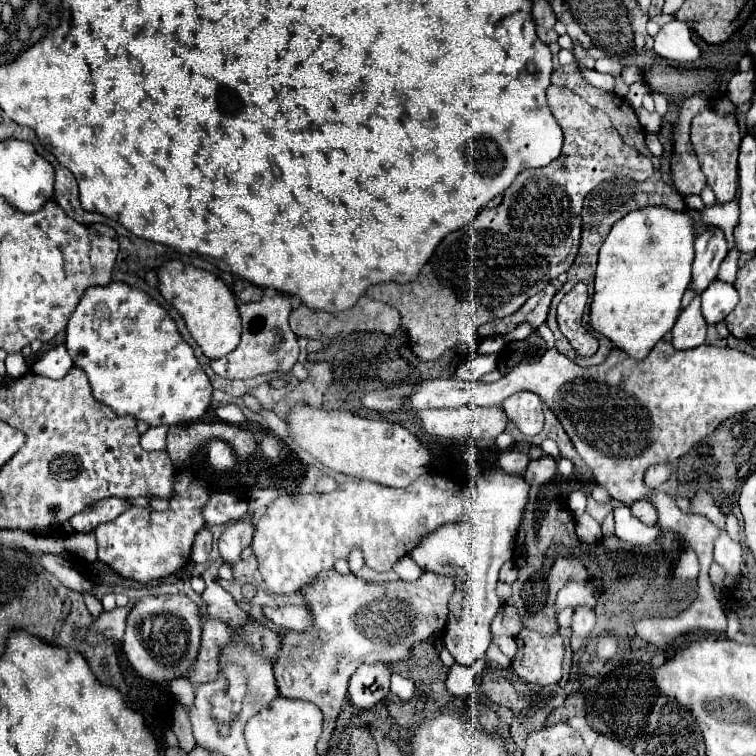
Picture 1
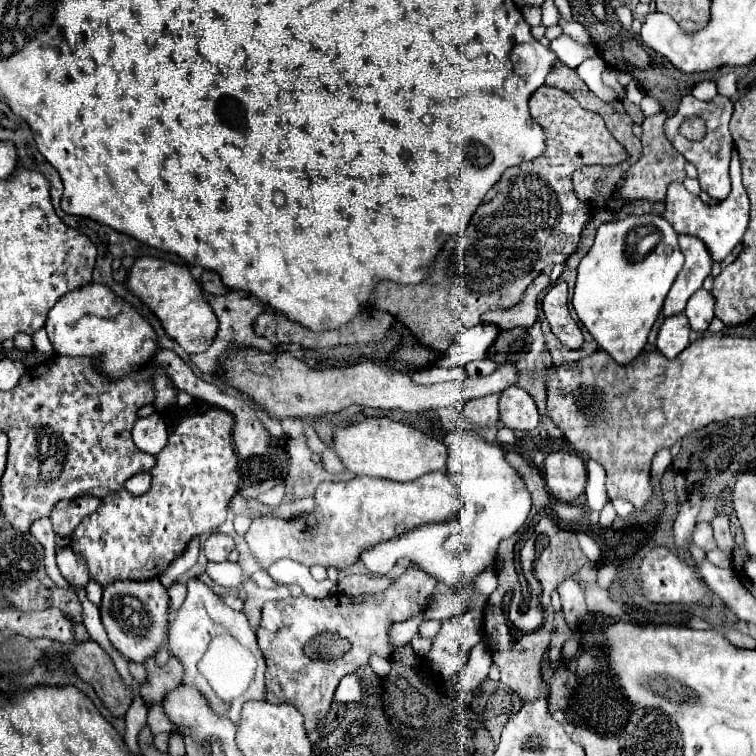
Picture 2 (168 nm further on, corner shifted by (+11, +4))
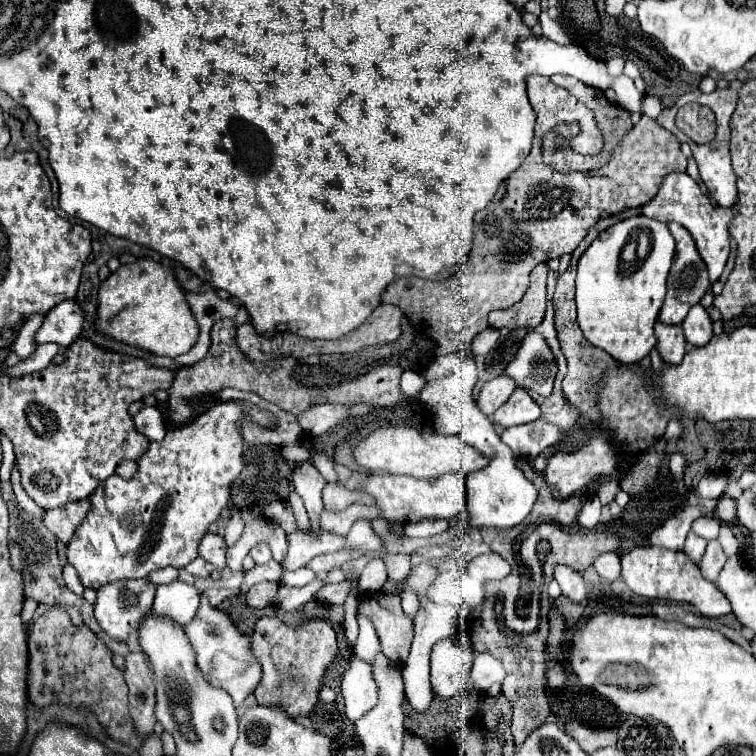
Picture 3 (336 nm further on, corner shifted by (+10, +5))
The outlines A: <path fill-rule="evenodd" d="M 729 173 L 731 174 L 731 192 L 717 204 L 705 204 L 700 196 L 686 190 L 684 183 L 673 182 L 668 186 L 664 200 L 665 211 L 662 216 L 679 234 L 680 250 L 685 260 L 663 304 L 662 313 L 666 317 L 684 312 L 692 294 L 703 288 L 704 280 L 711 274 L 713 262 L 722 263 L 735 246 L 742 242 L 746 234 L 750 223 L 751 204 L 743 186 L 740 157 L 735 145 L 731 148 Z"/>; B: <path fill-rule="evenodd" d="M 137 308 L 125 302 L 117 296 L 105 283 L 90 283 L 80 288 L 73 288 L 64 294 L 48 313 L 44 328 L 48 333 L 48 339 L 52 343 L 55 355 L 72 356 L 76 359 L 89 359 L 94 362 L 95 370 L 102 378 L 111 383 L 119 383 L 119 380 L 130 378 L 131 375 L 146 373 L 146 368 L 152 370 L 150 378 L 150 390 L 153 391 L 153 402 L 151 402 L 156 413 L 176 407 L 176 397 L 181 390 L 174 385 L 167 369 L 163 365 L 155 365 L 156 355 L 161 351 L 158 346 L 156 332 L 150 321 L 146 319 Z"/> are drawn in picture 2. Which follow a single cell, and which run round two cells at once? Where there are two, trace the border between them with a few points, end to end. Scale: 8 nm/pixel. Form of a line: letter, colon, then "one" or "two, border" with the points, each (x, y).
A: two, border (679, 235), (689, 234), (697, 237), (707, 247), (713, 261)
B: one

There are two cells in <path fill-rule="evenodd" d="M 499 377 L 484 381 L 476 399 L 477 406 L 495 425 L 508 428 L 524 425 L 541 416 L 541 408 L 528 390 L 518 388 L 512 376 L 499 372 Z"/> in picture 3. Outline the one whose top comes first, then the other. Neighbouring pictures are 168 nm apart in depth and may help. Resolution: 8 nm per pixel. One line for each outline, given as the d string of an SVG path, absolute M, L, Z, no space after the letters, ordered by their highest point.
M499 372L499 377L491 379L489 383L484 381L481 392L476 399L477 406L487 417L492 418L493 413L504 405L505 401L511 397L518 385L512 376L505 372Z
M516 388L511 397L492 415L495 425L508 428L524 425L541 416L541 408L528 390Z

